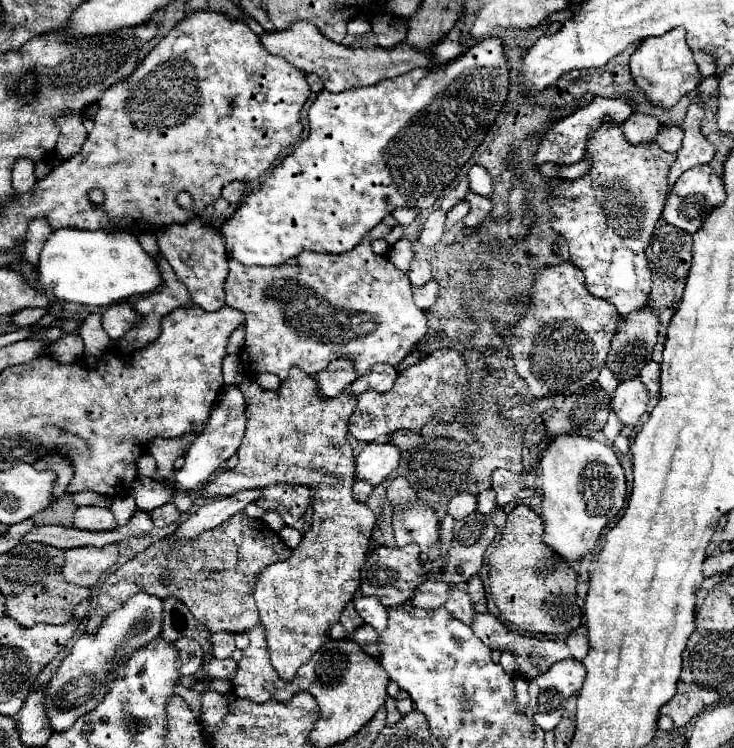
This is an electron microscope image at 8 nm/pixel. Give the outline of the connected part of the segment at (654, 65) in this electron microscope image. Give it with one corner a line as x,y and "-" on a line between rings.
673,28
663,36
651,36
631,56
631,76
639,92
645,94
647,102
661,110
671,110
683,96
695,90
701,82
701,72
693,60
693,52
685,42
683,28

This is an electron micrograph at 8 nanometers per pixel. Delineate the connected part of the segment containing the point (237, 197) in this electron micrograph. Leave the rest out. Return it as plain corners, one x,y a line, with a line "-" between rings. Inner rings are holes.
229,182
225,188
223,188
223,194
221,194
229,204
239,204
245,196
245,184
243,182

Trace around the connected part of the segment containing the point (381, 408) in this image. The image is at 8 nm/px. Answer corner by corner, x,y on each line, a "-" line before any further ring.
451,348
435,350
431,356
403,370
391,390
383,394
365,392
355,408
355,420
349,422
349,432
357,440
375,442
379,436
389,436
391,432
401,428
417,430
433,416
439,416
443,422
449,422
465,408
467,386
469,374
463,356

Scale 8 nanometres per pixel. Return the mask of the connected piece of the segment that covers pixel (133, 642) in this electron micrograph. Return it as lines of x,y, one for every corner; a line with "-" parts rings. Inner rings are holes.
135,594
129,598
119,610
111,612
99,632
95,636
81,636
75,640
75,646
69,650
61,666
47,684
45,690
45,712
49,716
49,724
53,732
63,732
75,724
81,716
91,712
101,700
107,690
107,676
109,672
121,664
125,654
149,644
161,632
161,610
163,600
151,594

